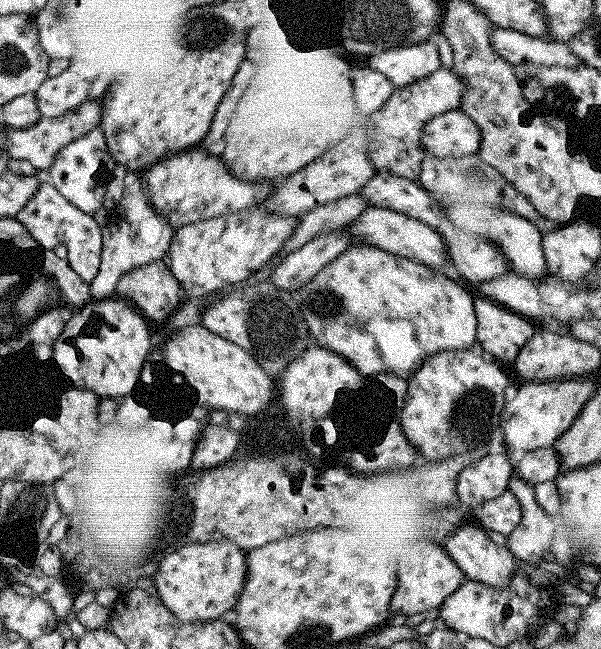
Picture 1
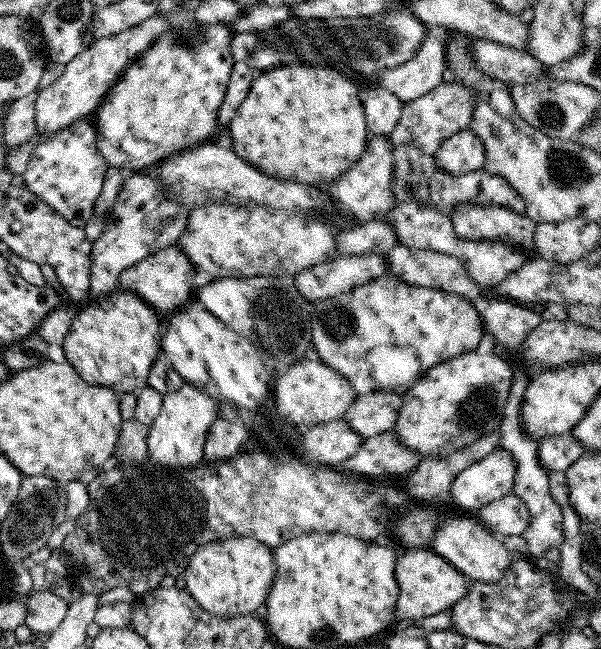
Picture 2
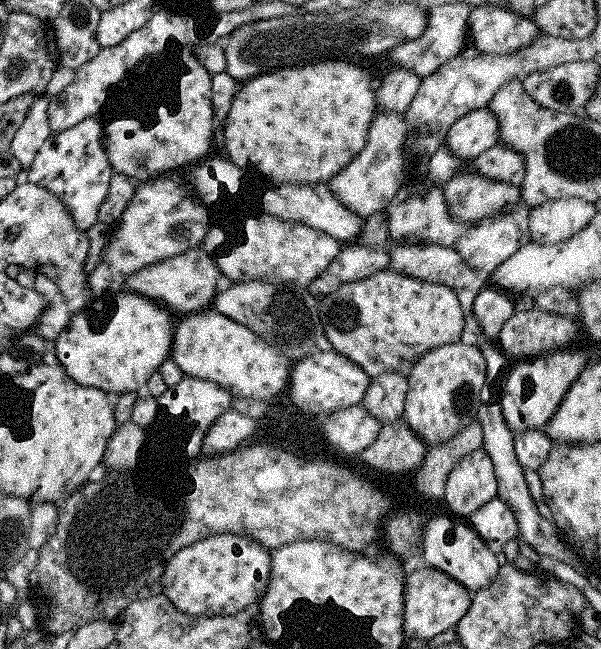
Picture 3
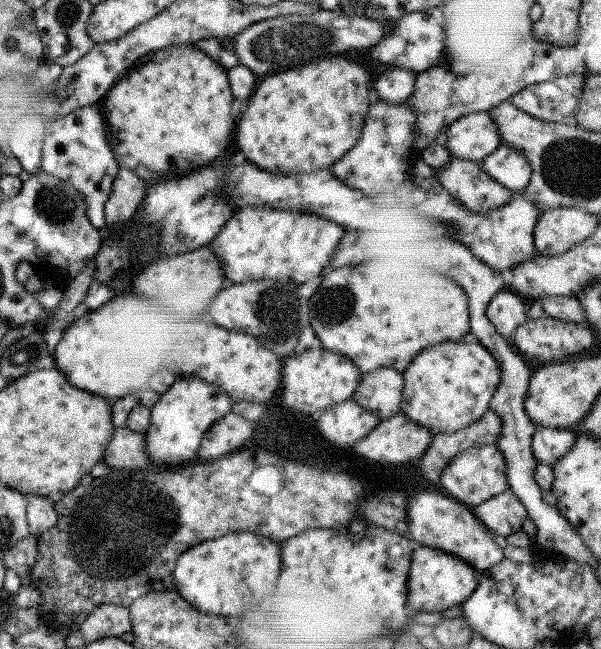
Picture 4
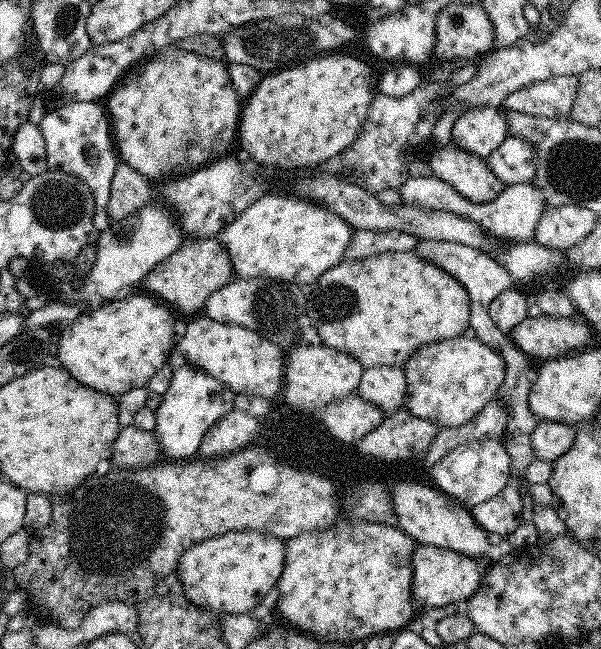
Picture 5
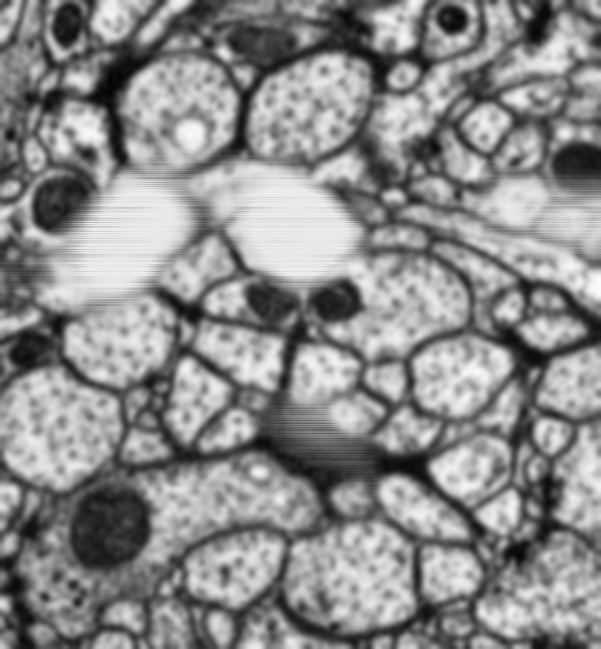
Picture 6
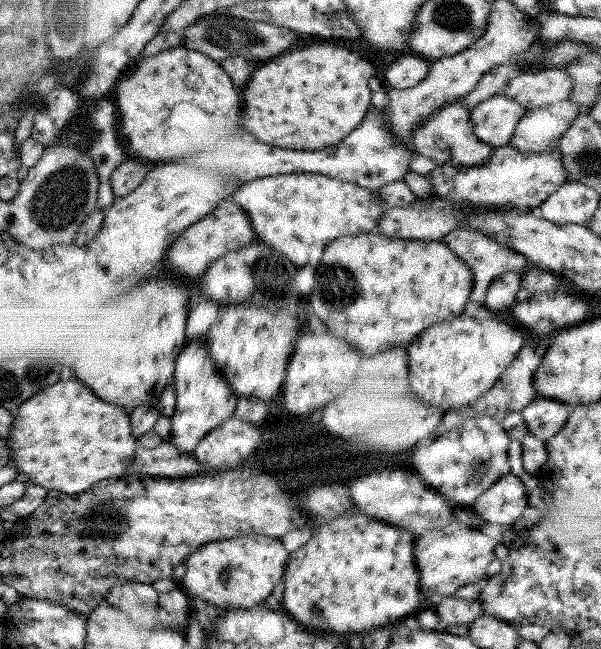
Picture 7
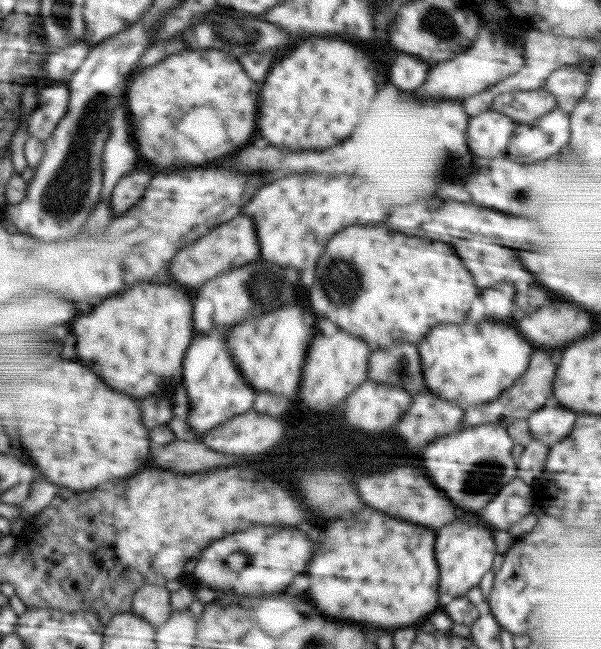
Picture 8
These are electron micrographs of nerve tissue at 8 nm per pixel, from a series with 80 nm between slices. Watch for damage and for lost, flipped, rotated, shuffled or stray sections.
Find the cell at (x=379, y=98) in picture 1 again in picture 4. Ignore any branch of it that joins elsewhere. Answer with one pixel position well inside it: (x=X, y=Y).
(x=396, y=87)

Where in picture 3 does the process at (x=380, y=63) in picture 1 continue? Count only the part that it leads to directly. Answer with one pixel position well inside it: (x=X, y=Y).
(x=447, y=32)

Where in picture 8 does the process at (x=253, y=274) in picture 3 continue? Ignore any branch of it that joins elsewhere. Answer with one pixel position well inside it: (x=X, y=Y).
(x=295, y=218)

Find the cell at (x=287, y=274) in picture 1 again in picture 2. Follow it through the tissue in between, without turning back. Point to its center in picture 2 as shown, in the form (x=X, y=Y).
(x=345, y=273)

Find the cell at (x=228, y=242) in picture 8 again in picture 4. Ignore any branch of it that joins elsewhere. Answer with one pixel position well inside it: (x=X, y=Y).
(x=194, y=278)

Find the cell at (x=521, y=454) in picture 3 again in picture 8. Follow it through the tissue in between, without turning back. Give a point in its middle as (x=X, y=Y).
(x=551, y=424)

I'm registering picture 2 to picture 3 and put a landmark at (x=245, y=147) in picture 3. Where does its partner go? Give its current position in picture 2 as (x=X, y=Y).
(x=252, y=135)

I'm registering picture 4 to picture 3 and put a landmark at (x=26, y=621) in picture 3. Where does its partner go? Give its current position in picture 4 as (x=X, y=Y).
(x=35, y=606)

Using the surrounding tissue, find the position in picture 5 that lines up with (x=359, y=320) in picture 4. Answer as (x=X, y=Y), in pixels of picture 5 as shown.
(x=359, y=320)

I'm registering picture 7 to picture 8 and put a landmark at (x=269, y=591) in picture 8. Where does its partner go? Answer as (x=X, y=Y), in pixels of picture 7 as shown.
(x=255, y=599)

